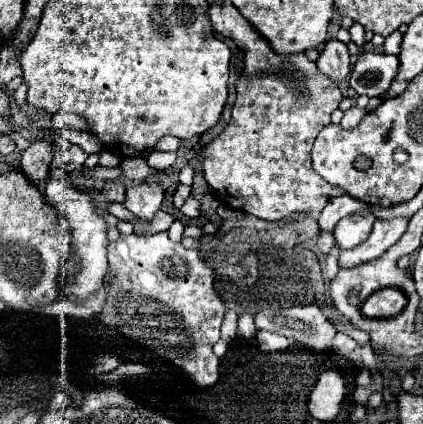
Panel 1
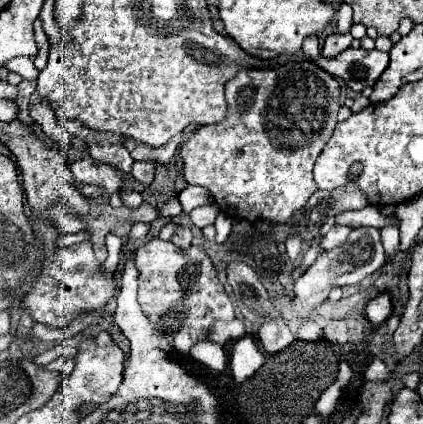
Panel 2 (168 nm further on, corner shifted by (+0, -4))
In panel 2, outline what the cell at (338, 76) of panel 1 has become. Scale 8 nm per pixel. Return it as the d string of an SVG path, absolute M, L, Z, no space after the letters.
M349 32L347 34L331 34L331 36L327 36L321 52L323 52L323 56L333 58L333 56L341 54L343 50L347 50L351 46L351 42L353 42L353 36Z

